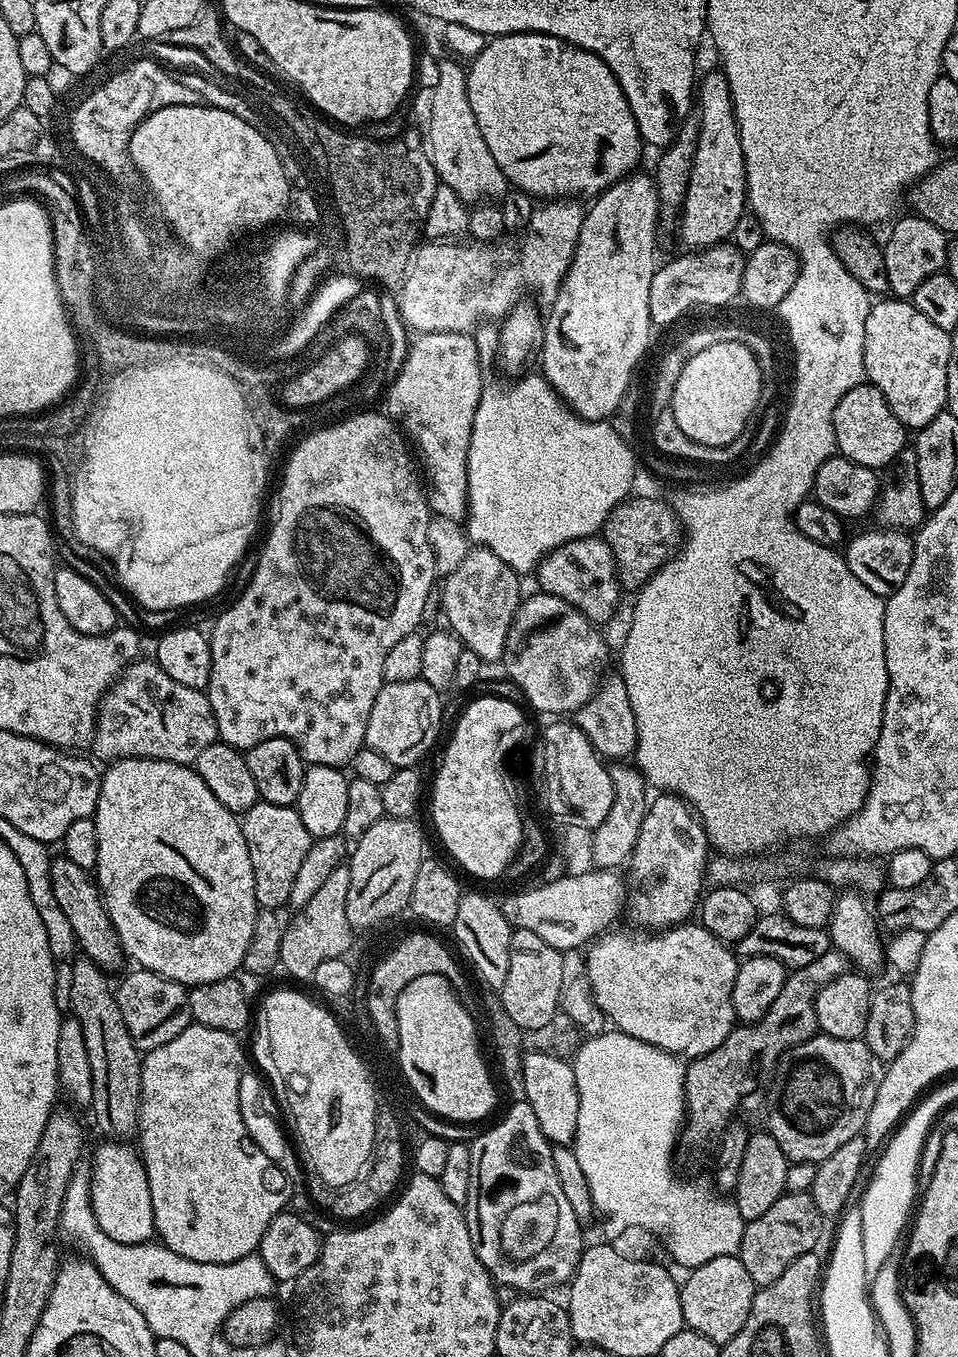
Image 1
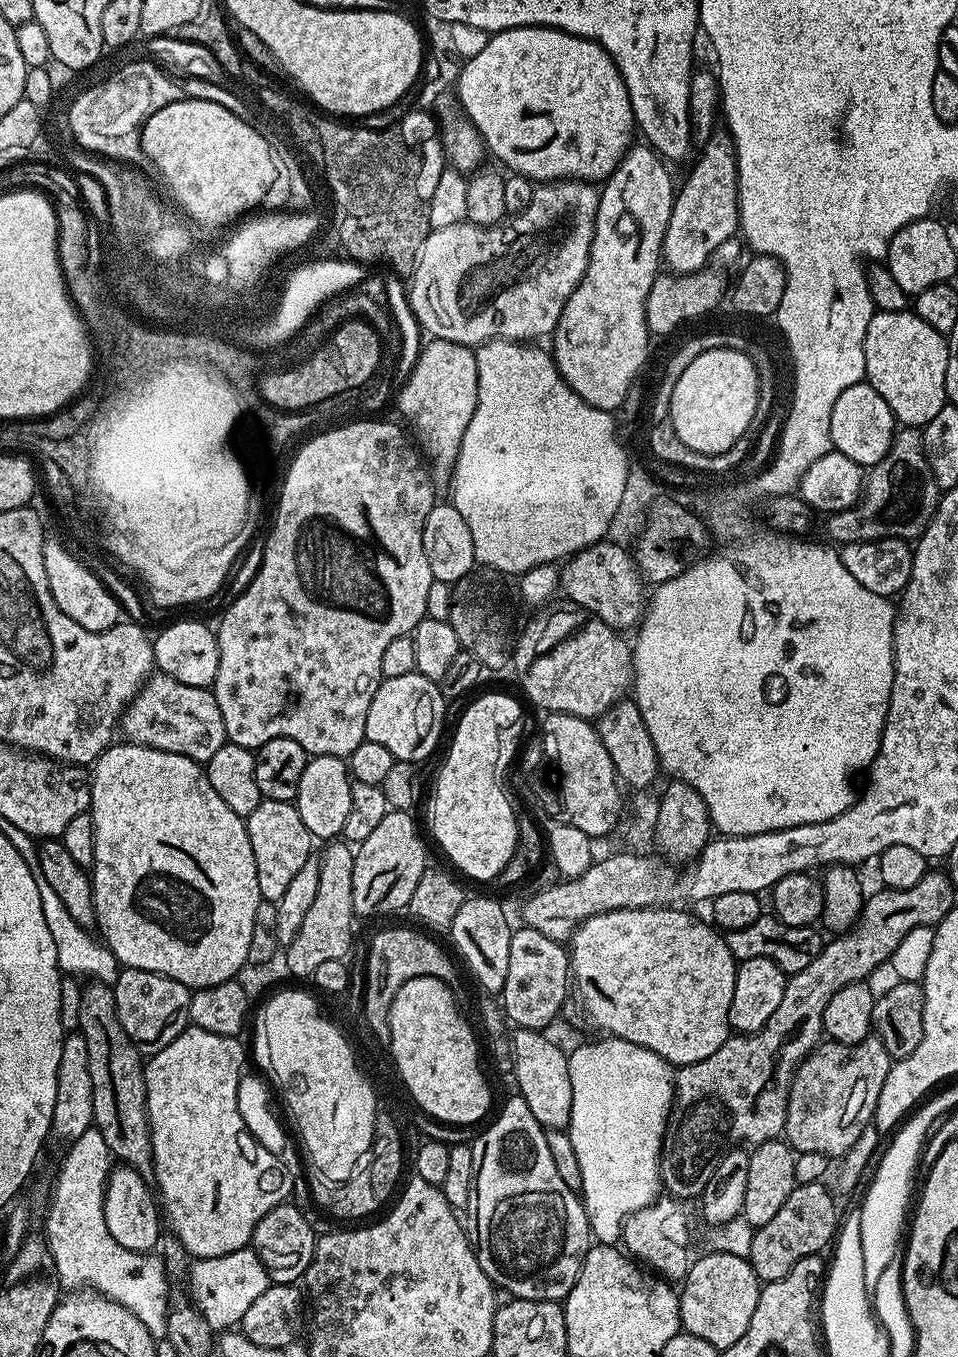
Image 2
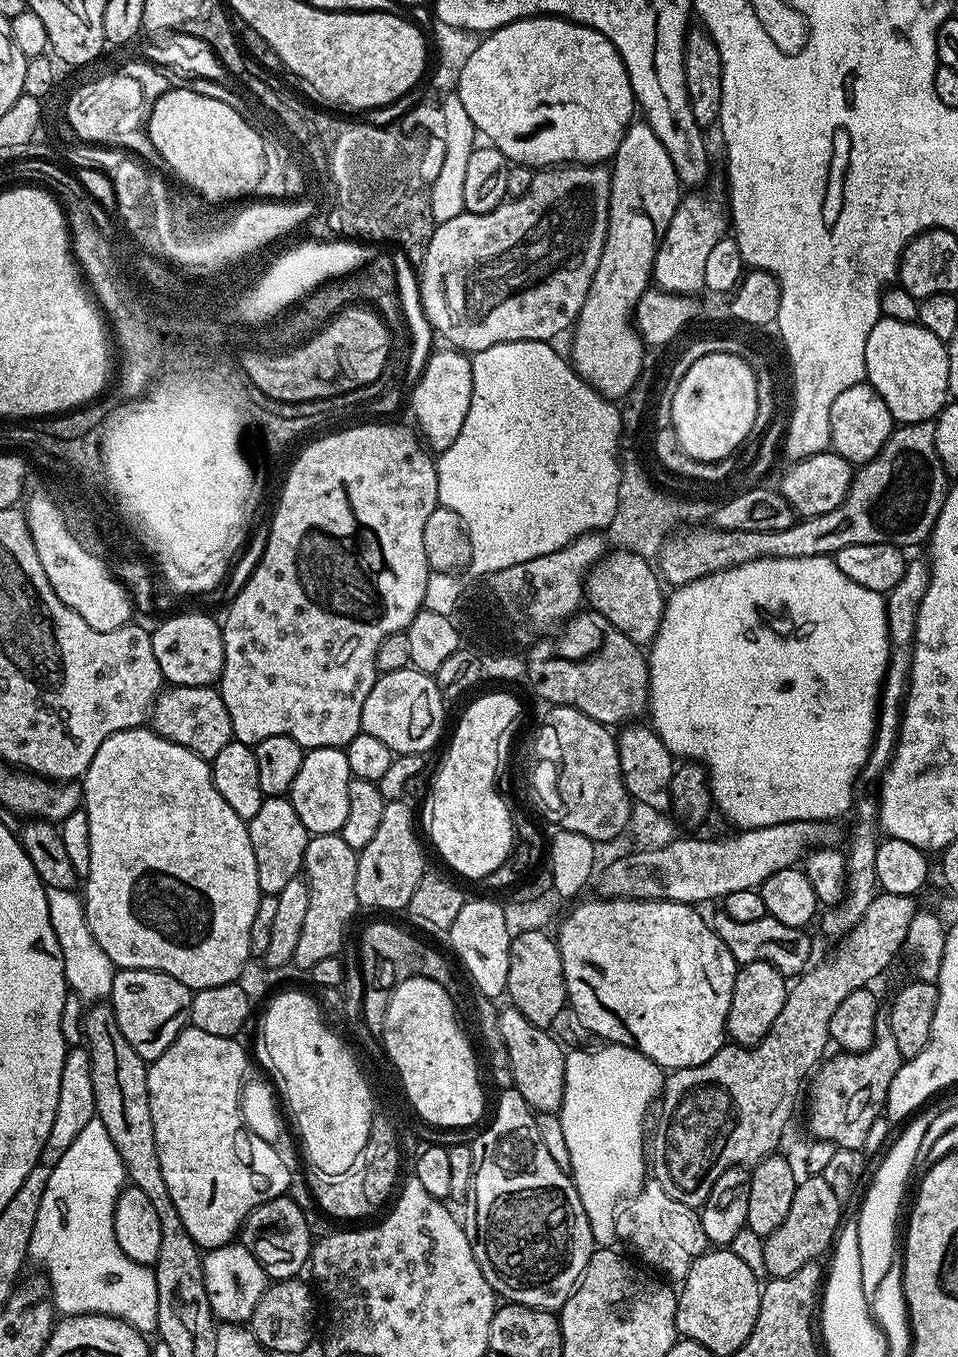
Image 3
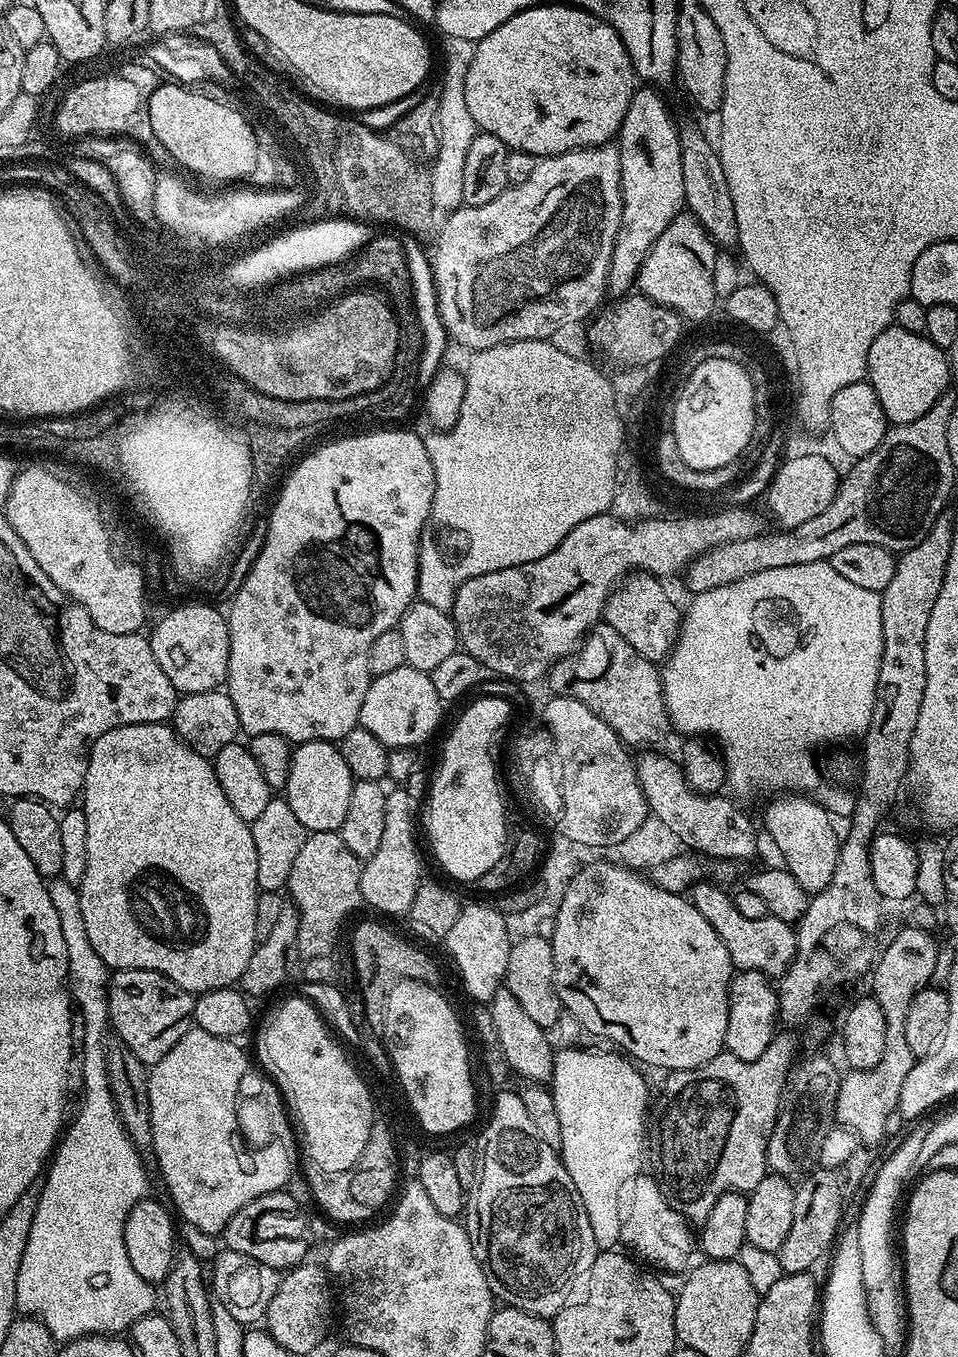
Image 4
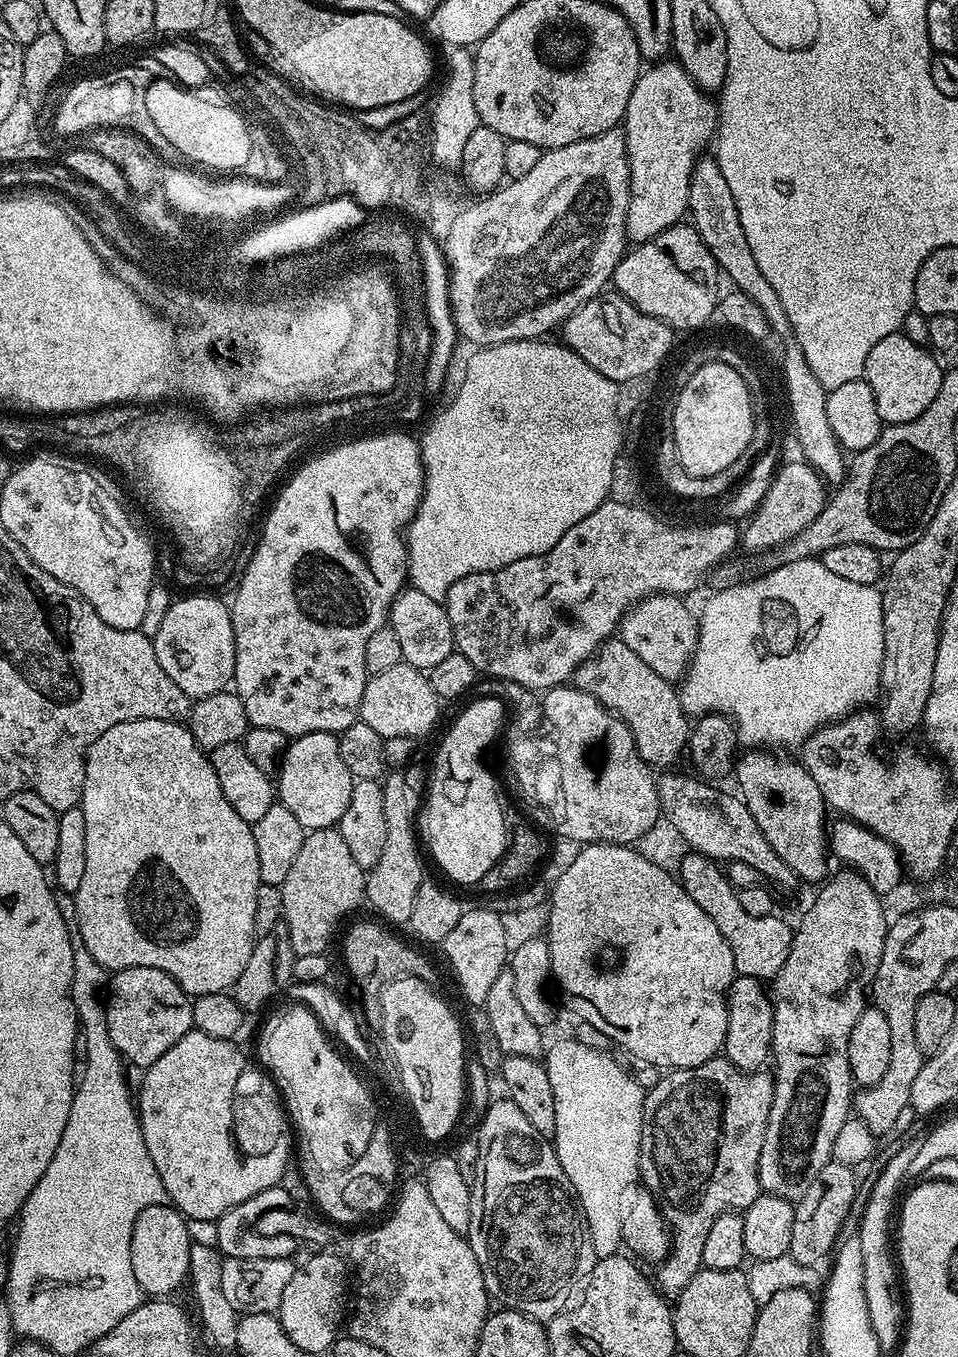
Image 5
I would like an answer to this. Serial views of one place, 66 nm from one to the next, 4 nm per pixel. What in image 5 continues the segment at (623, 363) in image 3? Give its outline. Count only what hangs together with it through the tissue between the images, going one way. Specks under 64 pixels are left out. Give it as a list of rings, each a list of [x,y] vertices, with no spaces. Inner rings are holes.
[[[665,58],[649,63],[641,71],[638,82],[634,82],[634,94],[630,94],[630,102],[626,106],[622,131],[630,170],[630,206],[626,210],[626,234],[633,245],[645,244],[647,240],[654,239],[685,219],[692,171],[698,157],[705,151],[704,143],[707,140],[709,143],[718,131],[718,104],[709,93],[701,90],[682,65],[677,64],[675,59]]]

